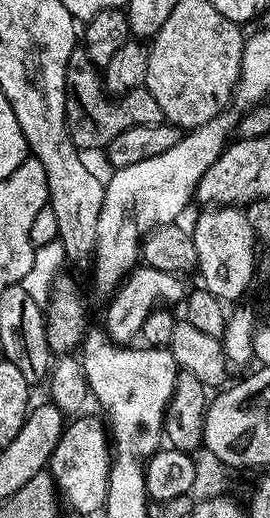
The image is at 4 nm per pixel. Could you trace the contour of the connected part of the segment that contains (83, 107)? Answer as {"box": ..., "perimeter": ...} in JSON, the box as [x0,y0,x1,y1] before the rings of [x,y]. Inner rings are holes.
{"box":[65,47,165,150],"perimeter":[[[75,47],[67,59],[65,68],[65,126],[69,128],[69,137],[77,148],[104,150],[115,135],[127,131],[127,127],[149,127],[165,121],[155,95],[147,88],[132,89],[130,93],[110,96],[103,88],[103,77],[98,66],[92,65],[84,48]]]}

